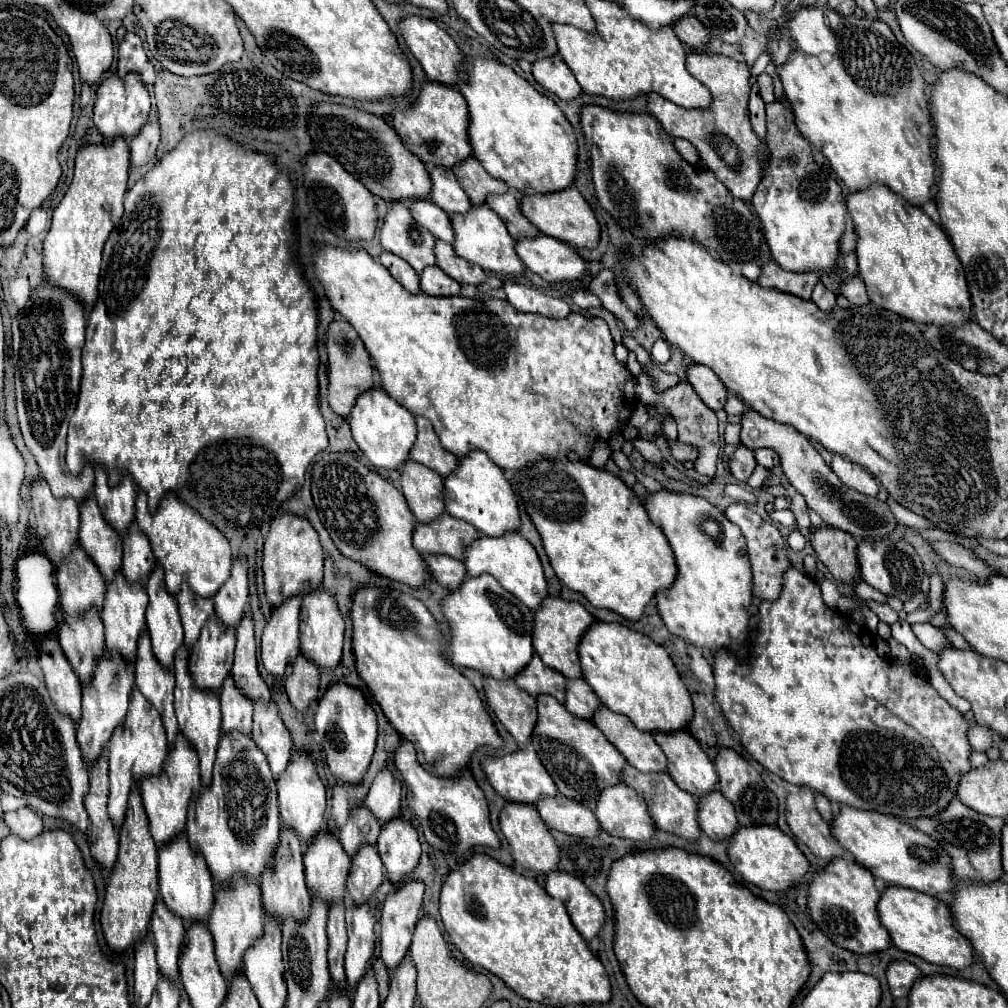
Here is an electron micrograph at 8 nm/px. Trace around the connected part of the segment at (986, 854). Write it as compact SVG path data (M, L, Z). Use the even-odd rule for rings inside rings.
M958 795L952 797L948 807L934 817L918 817L908 821L914 829L930 835L940 847L948 853L954 875L968 881L994 881L1002 877L1002 861L1000 861L1000 829L1004 825L1004 819L1000 817L988 817L972 811L966 807Z

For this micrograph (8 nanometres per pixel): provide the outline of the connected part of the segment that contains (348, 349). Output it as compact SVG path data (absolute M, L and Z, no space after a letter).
M340 317L334 319L326 331L326 351L328 351L328 405L338 415L348 417L356 397L374 385L372 381L374 367L356 329Z

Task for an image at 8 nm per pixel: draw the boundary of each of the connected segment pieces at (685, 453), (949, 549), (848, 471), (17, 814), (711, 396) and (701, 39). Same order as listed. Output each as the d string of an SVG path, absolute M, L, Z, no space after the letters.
M680 441L670 443L668 449L670 449L672 457L674 457L676 461L682 461L682 463L684 463L684 461L694 461L694 459L698 457L698 451L696 451L694 447L690 447L690 445L686 445L686 443L680 443Z
M932 541L930 547L932 547L932 551L934 551L940 559L944 559L944 561L950 563L950 565L956 565L956 567L962 567L962 569L974 573L978 579L986 579L986 577L994 575L992 569L988 569L970 549L966 549L966 547L962 547L962 545Z
M834 455L830 467L840 477L840 481L844 485L848 485L850 489L856 489L868 497L876 497L876 493L880 489L876 479L868 471L860 469L858 463L852 463L850 459L844 459L842 455Z
M22 807L18 811L12 811L12 813L4 813L4 823L8 823L10 831L18 837L22 837L24 841L30 841L32 837L40 835L42 833L42 817L28 809L28 807Z
M690 365L686 369L688 375L688 383L694 387L696 395L700 395L700 399L714 411L722 409L726 405L726 387L722 385L722 381L714 375L714 371L710 371L704 365Z
M686 15L684 19L678 19L672 29L676 31L676 37L682 39L682 43L686 43L688 47L702 51L706 41L708 41L708 33L702 27L702 23L694 17L694 15Z

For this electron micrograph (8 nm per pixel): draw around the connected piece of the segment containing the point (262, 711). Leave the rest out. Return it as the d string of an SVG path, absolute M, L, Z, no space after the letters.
M258 703L254 709L256 711L254 711L252 739L256 745L260 745L260 751L264 751L268 765L270 765L274 777L278 779L286 771L288 761L292 757L290 733L284 727L274 703L270 703L268 707Z

